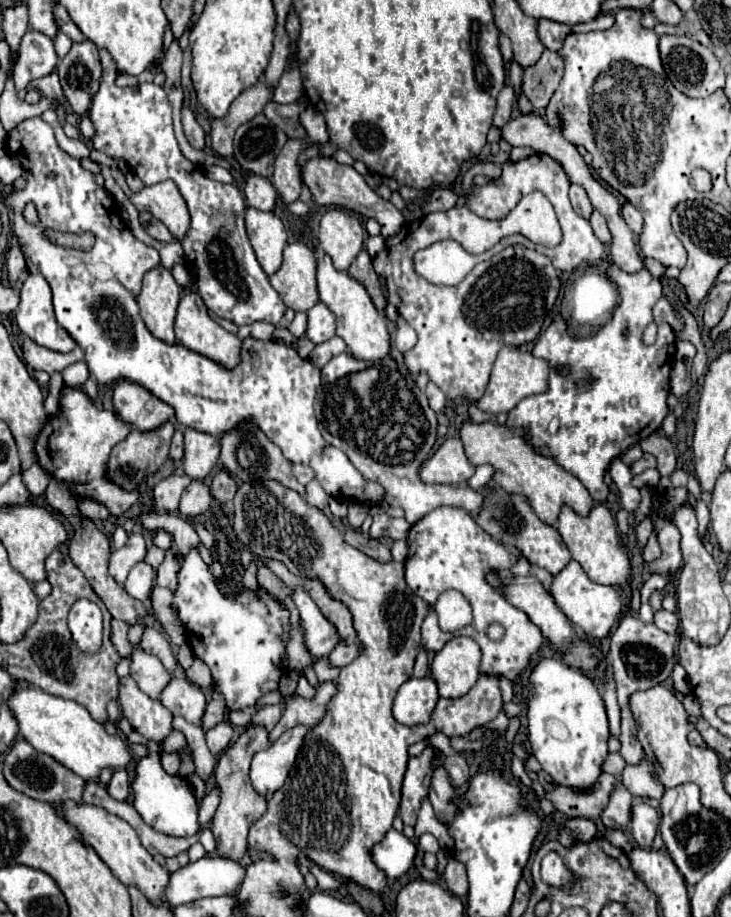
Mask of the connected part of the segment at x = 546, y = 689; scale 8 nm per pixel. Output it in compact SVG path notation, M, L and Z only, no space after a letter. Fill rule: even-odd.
M542 657L530 673L530 695L528 695L528 739L534 757L540 761L542 769L560 785L568 785L580 791L586 791L602 773L602 763L608 755L606 741L610 737L608 719L604 701L598 693L598 687L590 677L582 675L578 669L572 669L558 659Z

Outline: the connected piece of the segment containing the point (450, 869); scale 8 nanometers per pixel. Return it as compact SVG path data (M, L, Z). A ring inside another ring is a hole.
M450 859L450 863L448 863L448 867L446 867L442 879L444 879L446 887L448 887L454 895L464 897L464 895L468 893L468 879L466 879L466 869L464 869L462 863Z

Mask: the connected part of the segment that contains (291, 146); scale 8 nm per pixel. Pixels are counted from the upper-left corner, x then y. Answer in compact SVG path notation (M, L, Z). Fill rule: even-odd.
M288 139L284 149L280 151L280 155L276 157L276 163L274 163L272 183L282 197L282 203L286 203L286 205L300 197L302 179L300 179L296 159L304 149L306 149L306 143L302 139Z

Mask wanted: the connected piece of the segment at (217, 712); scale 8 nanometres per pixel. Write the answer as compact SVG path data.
M214 689L208 709L206 709L206 715L204 715L204 721L202 721L202 729L208 731L216 723L220 723L224 717L226 717L226 701L222 699L222 693L218 689Z

